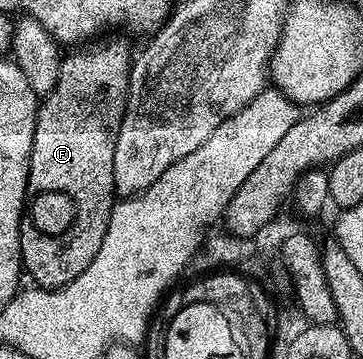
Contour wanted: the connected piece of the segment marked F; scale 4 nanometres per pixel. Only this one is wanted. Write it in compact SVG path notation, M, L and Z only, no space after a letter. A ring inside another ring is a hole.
M98 43L91 45L96 47L88 51L75 49L72 55L63 55L57 85L42 96L39 112L35 115L27 178L29 198L21 221L21 253L24 272L28 276L31 274L30 282L36 287L64 287L73 281L73 277L81 277L81 273L89 269L93 257L97 257L97 249L101 249L101 241L105 241L109 217L117 202L113 153L121 121L127 112L133 51L131 55L130 49L123 43Z

